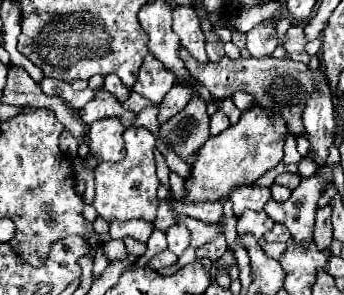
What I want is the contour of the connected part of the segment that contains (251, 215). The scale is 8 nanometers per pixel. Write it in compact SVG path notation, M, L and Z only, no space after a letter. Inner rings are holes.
M247 210L243 212L243 218L237 220L237 234L243 236L243 234L253 234L255 240L263 238L265 232L269 232L273 228L273 220L263 212L255 212L255 210Z

